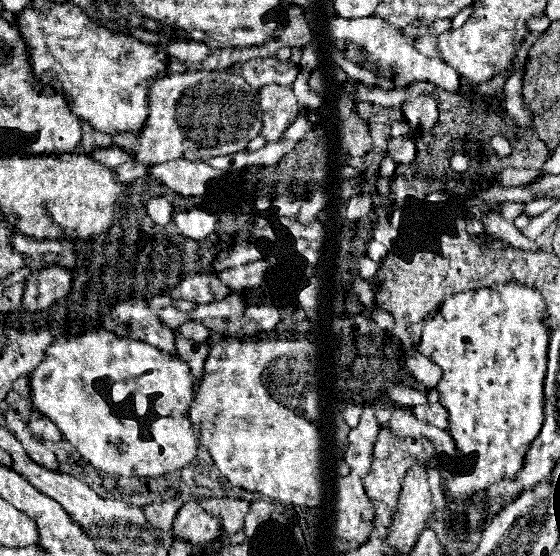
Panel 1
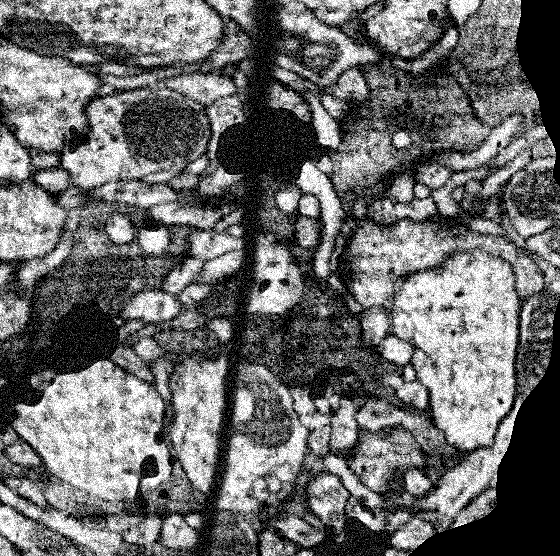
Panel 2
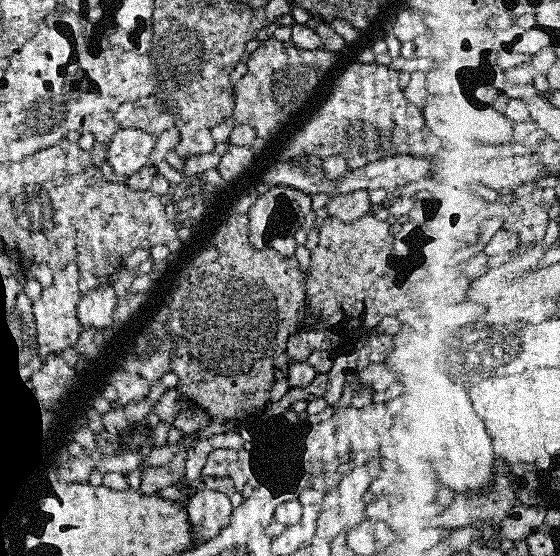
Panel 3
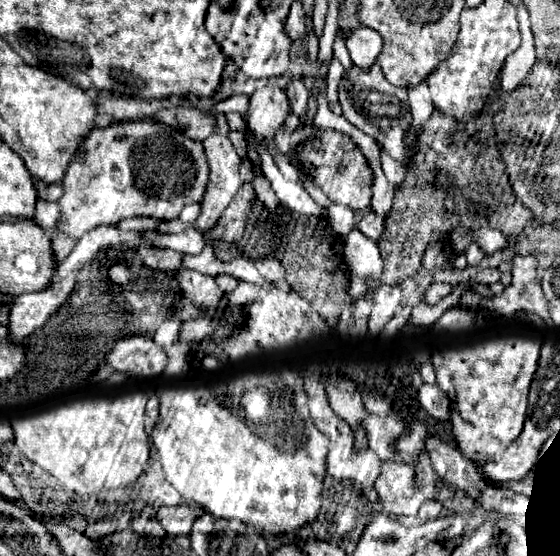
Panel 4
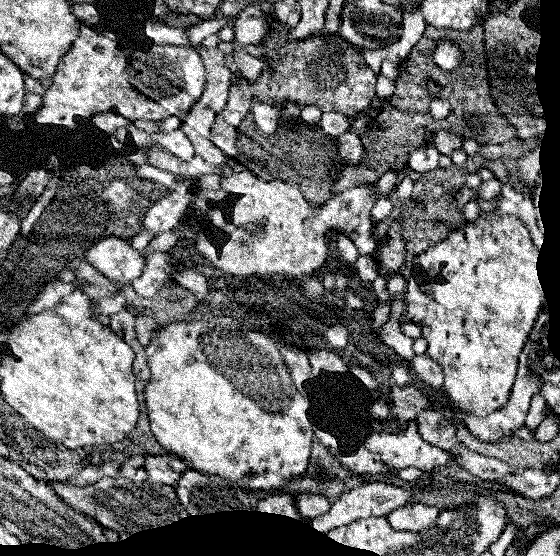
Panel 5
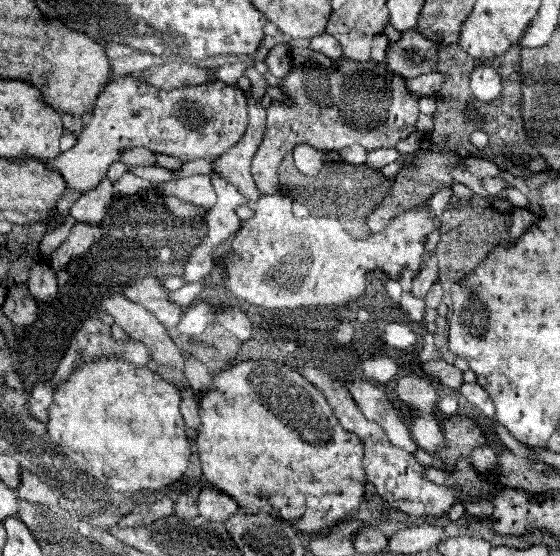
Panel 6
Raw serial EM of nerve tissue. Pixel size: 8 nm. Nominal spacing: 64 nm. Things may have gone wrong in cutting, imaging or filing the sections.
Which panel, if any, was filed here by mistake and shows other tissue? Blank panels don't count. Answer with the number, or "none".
3

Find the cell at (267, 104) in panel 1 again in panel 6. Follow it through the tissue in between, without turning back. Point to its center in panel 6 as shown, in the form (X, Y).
(234, 165)

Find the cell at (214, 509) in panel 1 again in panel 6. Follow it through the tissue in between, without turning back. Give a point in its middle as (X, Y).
(214, 505)

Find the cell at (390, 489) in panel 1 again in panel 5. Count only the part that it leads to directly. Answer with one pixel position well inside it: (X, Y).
(408, 451)

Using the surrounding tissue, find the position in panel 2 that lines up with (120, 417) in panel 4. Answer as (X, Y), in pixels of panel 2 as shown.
(142, 428)

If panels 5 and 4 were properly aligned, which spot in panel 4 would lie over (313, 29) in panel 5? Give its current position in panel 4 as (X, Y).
(319, 111)

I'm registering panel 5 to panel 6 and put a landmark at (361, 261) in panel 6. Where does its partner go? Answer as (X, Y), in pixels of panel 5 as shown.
(319, 226)

